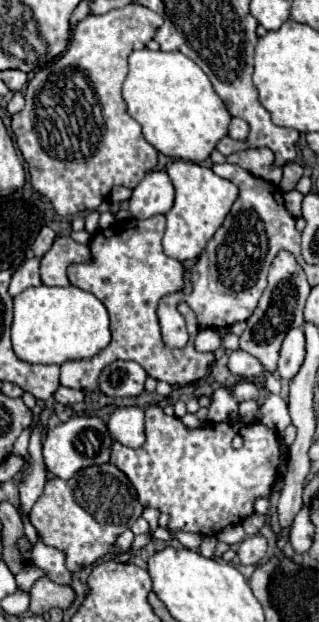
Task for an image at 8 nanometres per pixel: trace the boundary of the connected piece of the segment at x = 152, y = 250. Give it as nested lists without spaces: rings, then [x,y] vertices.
[[[152,216],[148,220],[126,218],[118,220],[106,230],[98,230],[88,248],[92,258],[88,262],[76,262],[68,266],[68,280],[86,292],[92,292],[110,312],[110,344],[88,360],[70,360],[60,366],[60,384],[80,390],[98,390],[98,376],[104,366],[114,360],[134,360],[148,376],[164,380],[170,386],[186,386],[202,380],[214,362],[214,354],[196,352],[194,336],[182,350],[168,348],[162,342],[160,326],[156,318],[158,300],[170,292],[182,290],[184,266],[166,256],[162,250],[164,216]]]

